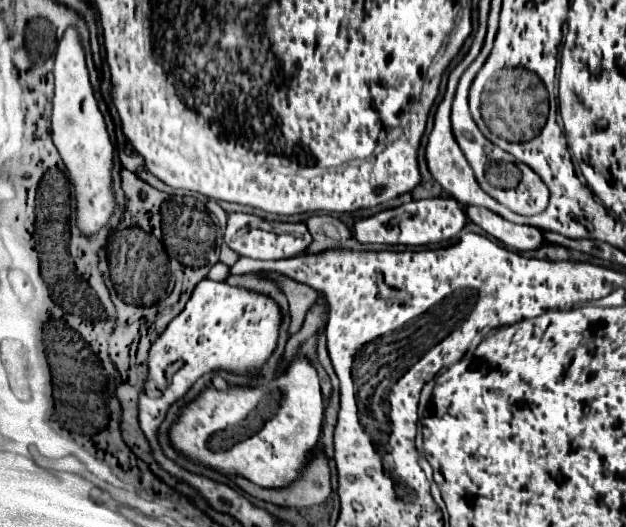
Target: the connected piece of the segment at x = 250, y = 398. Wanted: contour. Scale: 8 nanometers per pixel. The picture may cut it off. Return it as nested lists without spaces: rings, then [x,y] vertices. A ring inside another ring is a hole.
[[[294,358],[290,362],[290,368],[282,374],[278,374],[278,378],[274,378],[272,382],[264,384],[264,386],[256,386],[256,388],[230,388],[228,392],[220,392],[216,388],[208,388],[204,390],[194,402],[188,404],[188,408],[180,414],[180,420],[170,428],[170,440],[174,444],[174,448],[178,448],[180,452],[184,452],[188,458],[196,460],[196,462],[202,462],[206,466],[212,466],[228,476],[234,476],[234,474],[240,474],[248,480],[252,480],[254,484],[258,486],[264,486],[264,488],[278,488],[278,486],[286,486],[290,482],[296,480],[308,452],[316,446],[318,442],[318,436],[320,436],[320,430],[322,430],[322,420],[324,420],[324,400],[322,400],[322,392],[320,392],[320,384],[318,384],[318,374],[316,374],[316,368],[306,360],[306,358]]]

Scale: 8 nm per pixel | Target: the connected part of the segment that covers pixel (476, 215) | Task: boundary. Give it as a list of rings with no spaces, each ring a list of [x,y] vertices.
[[[468,206],[466,208],[468,218],[478,224],[480,228],[484,228],[490,236],[494,236],[496,240],[500,240],[502,244],[510,246],[512,250],[520,250],[520,252],[528,252],[528,250],[538,250],[540,246],[544,246],[544,234],[540,228],[536,226],[526,226],[526,224],[514,224],[504,220],[502,216],[486,210],[486,208],[478,208],[478,206]]]

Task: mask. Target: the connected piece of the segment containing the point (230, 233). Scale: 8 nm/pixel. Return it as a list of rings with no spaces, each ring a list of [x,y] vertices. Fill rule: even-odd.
[[[234,212],[234,214],[228,214],[228,226],[226,226],[224,240],[240,256],[250,256],[250,258],[260,258],[260,260],[280,260],[280,258],[292,258],[292,256],[302,254],[313,238],[304,222],[296,222],[296,224],[268,222],[254,214]]]

